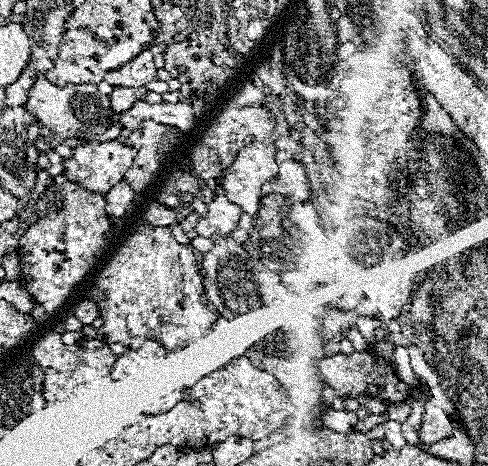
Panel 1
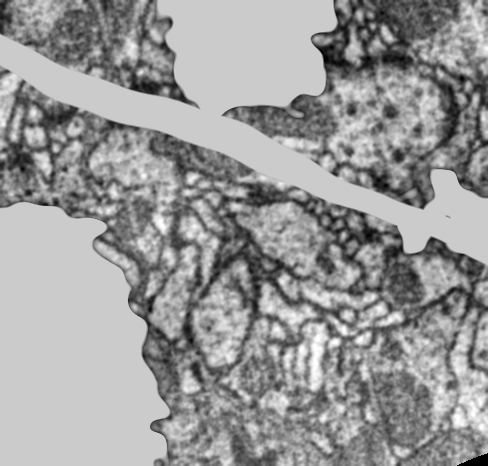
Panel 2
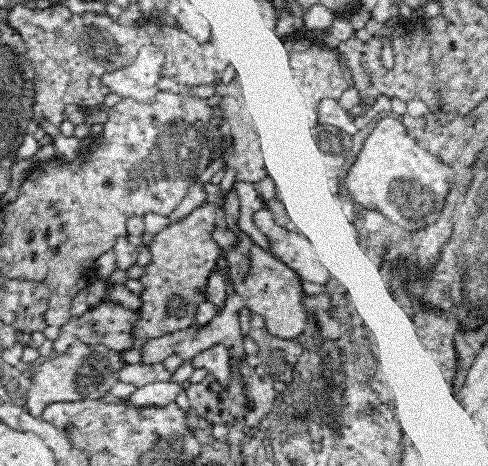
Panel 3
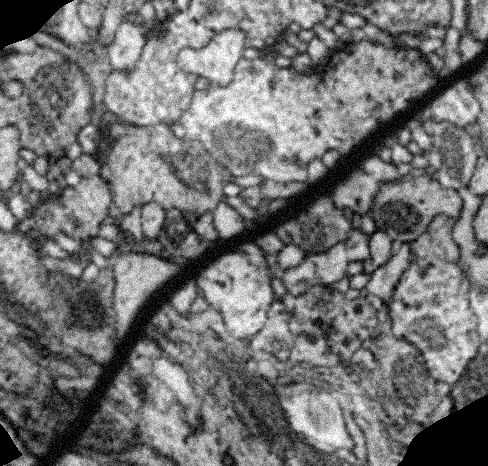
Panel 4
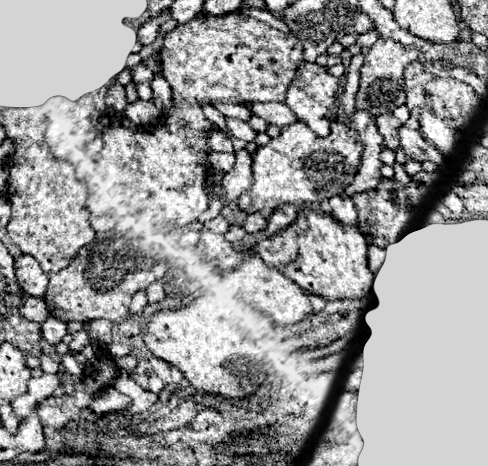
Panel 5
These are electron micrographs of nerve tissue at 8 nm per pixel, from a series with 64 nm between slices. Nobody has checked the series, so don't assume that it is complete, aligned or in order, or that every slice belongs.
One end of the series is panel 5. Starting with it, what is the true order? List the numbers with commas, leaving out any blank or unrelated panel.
5, 1, 4, 3, 2

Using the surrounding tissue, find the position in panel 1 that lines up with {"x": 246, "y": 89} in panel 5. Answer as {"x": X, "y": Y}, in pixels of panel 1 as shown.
{"x": 94, "y": 239}

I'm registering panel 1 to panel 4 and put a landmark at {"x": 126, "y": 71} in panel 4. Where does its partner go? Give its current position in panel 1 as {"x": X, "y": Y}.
{"x": 253, "y": 427}

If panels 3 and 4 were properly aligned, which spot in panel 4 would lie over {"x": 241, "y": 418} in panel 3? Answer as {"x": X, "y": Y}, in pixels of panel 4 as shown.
{"x": 342, "y": 356}

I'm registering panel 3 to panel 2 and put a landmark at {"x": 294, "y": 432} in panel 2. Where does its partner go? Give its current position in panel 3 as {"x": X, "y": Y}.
{"x": 272, "y": 432}

